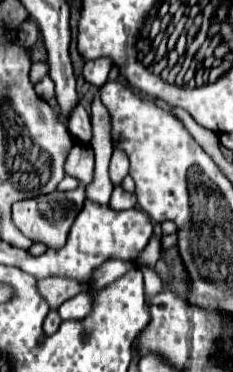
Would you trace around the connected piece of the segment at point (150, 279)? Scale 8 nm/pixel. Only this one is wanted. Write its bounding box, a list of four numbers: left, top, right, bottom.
[140,268,162,298]

